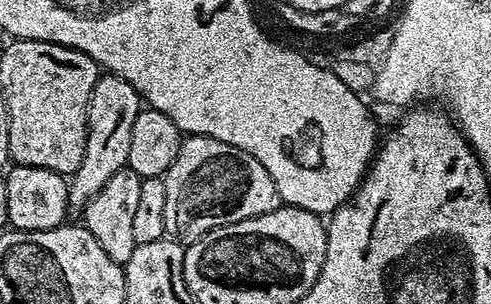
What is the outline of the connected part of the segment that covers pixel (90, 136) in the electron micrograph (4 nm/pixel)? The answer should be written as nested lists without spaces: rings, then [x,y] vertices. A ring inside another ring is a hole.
[[[109,73],[99,74],[96,85],[92,89],[92,97],[86,114],[86,148],[84,161],[80,161],[80,169],[76,169],[69,180],[70,206],[74,209],[85,208],[106,182],[128,161],[128,145],[132,141],[132,124],[136,122],[144,100],[141,95],[120,77]]]

